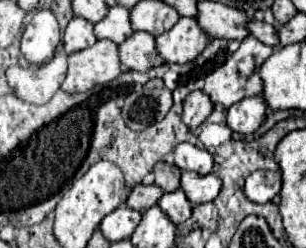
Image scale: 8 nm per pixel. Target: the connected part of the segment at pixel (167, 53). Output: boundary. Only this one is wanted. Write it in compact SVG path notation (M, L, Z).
M180 17L180 21L166 33L156 37L158 53L166 63L194 61L208 45L208 35L196 19Z

